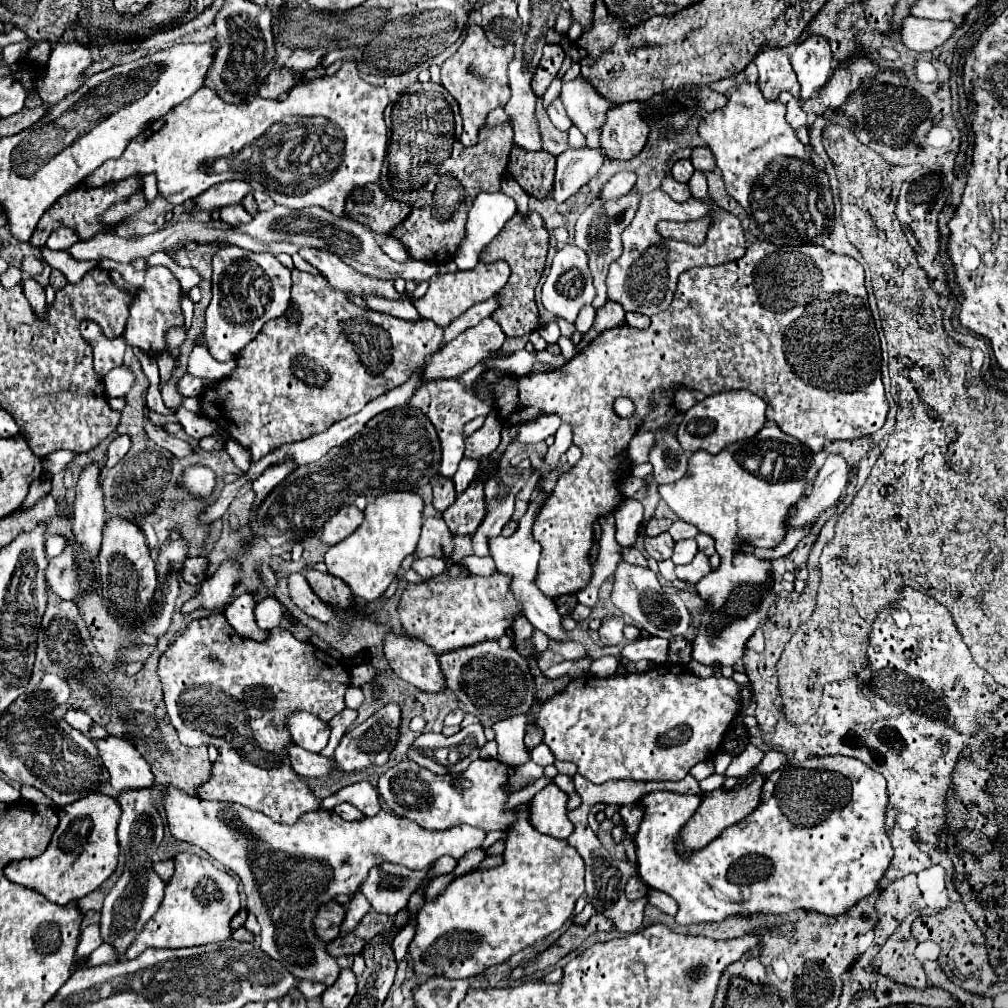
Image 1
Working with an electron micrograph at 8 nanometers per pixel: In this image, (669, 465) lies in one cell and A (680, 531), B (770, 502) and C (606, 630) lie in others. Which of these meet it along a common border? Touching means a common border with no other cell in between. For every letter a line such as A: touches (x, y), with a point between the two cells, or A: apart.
A: apart
B: touches (681, 478)
C: apart

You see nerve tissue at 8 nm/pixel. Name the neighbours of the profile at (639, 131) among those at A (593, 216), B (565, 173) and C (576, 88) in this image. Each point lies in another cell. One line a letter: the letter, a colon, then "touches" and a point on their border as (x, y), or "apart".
A: apart
B: touches (602, 153)
C: touches (607, 117)

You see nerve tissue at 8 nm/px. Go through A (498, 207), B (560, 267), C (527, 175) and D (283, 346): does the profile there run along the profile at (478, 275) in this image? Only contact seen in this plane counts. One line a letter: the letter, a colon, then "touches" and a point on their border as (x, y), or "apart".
A: touches (470, 268)
B: apart
C: apart
D: touches (434, 322)

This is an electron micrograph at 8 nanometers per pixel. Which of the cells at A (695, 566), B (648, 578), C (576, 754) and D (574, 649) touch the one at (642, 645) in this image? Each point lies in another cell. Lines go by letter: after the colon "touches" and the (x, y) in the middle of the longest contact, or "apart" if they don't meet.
A: apart
B: touches (661, 637)
C: touches (660, 664)
D: apart

